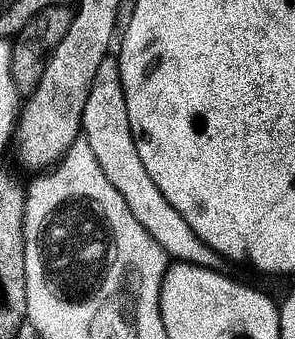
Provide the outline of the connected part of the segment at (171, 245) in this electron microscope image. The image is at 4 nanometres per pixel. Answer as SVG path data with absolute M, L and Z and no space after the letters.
M111 55L100 63L100 71L96 71L96 79L92 83L92 91L88 95L88 103L82 115L82 130L85 144L96 155L104 175L124 195L132 215L136 215L139 224L152 235L152 239L164 252L167 258L186 265L196 265L201 269L221 270L224 259L212 247L205 245L201 239L188 227L186 220L171 207L168 199L152 183L152 175L144 163L140 163L140 151L136 151L136 143L132 135L132 127L128 123L128 103L124 99L122 72L118 66L119 58Z

